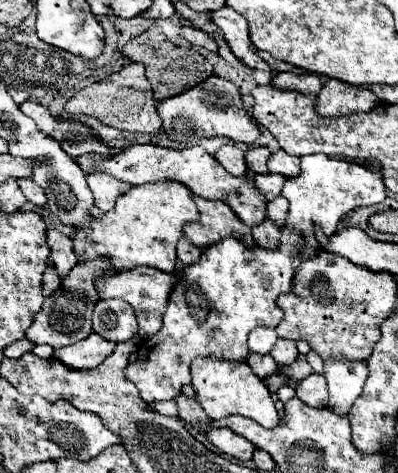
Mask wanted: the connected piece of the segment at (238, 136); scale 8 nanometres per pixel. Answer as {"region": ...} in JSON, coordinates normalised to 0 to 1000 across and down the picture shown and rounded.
{"region":[[[525,161],[510,178],[394,216],[394,237],[410,254],[415,283],[425,288],[425,296],[440,296],[440,300],[480,304],[505,292],[570,288],[590,300],[636,304],[651,292],[651,271],[641,266],[631,245],[616,237],[601,190],[575,169],[550,161]]]}

